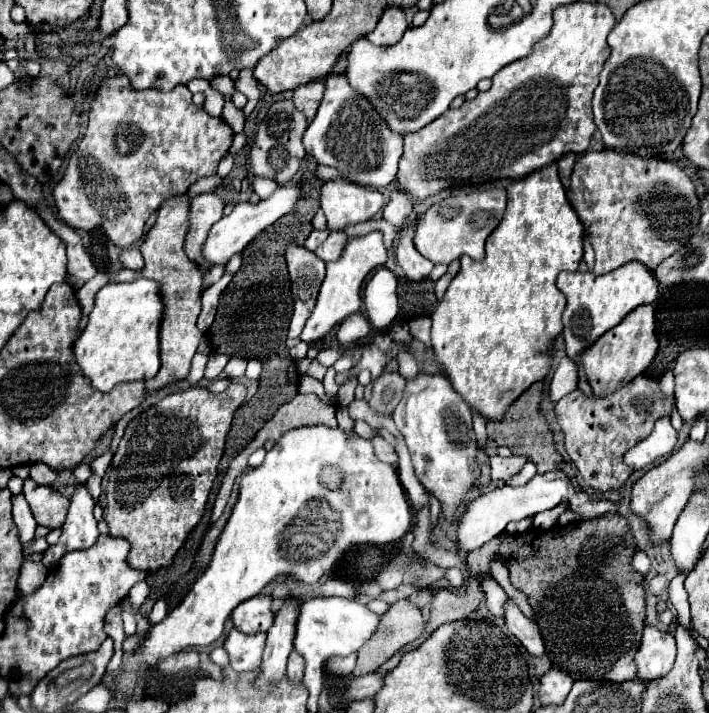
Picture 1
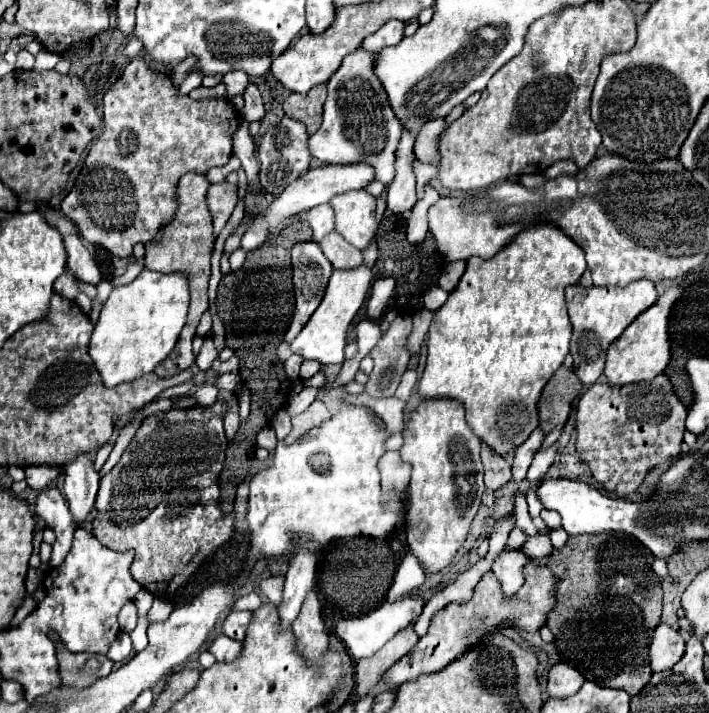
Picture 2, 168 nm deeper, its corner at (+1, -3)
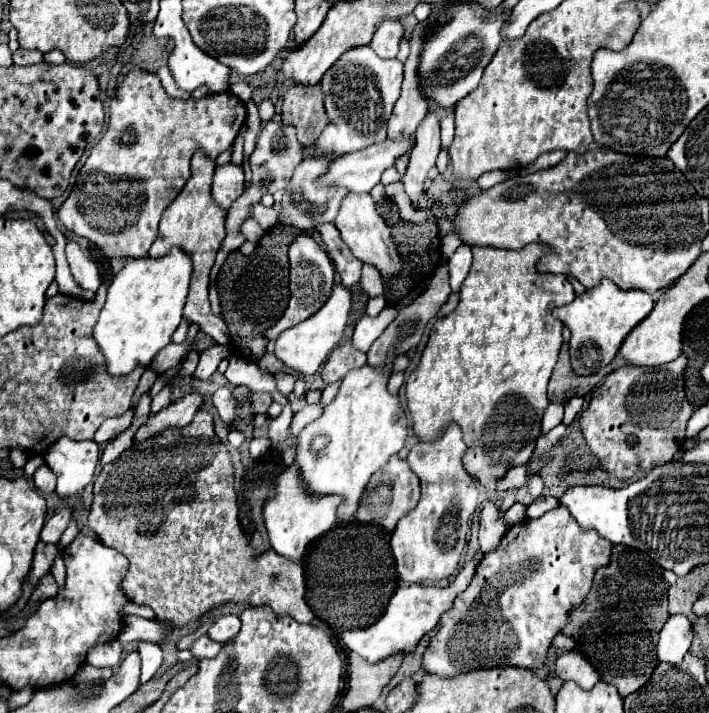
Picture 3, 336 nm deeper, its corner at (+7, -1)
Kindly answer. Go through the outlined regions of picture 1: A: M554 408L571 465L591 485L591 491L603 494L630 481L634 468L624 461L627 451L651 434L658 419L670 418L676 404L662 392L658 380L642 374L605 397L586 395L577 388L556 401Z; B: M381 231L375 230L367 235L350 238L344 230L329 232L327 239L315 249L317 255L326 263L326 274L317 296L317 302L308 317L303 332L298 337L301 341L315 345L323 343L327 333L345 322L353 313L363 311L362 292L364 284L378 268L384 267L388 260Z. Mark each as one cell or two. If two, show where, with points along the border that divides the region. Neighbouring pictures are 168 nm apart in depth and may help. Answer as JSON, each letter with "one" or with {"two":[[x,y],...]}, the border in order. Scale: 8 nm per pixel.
{"A":"one","B":{"two":[[350,238],[343,247],[341,255],[336,260],[326,263]]}}

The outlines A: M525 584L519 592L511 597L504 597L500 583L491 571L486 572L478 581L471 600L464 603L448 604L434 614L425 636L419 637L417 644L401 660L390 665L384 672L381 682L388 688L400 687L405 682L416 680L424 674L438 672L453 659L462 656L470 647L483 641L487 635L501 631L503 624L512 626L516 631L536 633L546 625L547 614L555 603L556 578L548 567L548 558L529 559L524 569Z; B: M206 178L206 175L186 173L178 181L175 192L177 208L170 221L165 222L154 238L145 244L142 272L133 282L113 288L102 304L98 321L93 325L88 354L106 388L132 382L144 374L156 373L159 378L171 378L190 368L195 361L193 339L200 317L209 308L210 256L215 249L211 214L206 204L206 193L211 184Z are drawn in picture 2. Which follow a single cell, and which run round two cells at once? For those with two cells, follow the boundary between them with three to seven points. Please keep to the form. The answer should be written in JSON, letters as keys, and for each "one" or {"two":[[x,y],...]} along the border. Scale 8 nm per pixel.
{"A":"one","B":{"two":[[143,267],[162,273],[182,272],[188,284],[185,321],[172,350],[154,372]]}}

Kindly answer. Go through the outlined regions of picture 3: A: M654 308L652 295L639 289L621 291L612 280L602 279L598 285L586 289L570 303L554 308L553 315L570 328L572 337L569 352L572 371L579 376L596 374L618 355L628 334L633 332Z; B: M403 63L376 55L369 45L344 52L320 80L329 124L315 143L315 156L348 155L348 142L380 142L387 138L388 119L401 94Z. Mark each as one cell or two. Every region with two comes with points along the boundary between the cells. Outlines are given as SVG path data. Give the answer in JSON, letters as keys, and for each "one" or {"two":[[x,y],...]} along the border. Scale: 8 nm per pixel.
{"A":"one","B":"one"}

